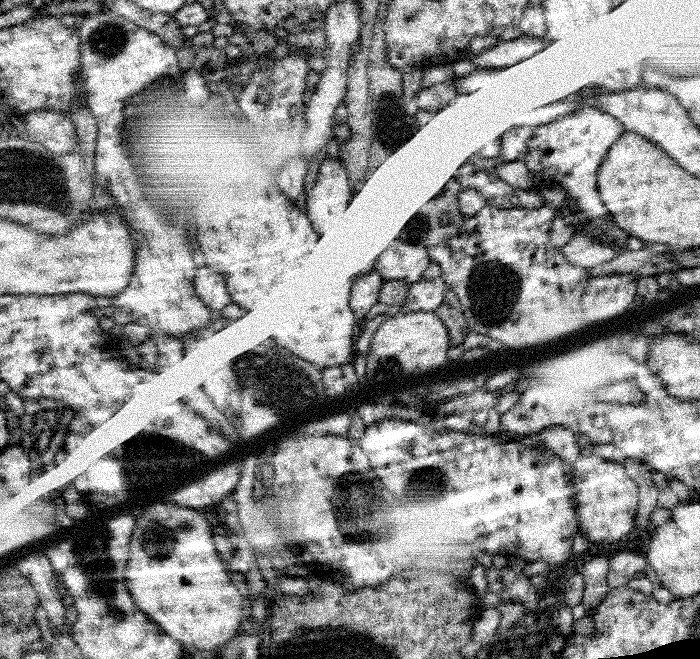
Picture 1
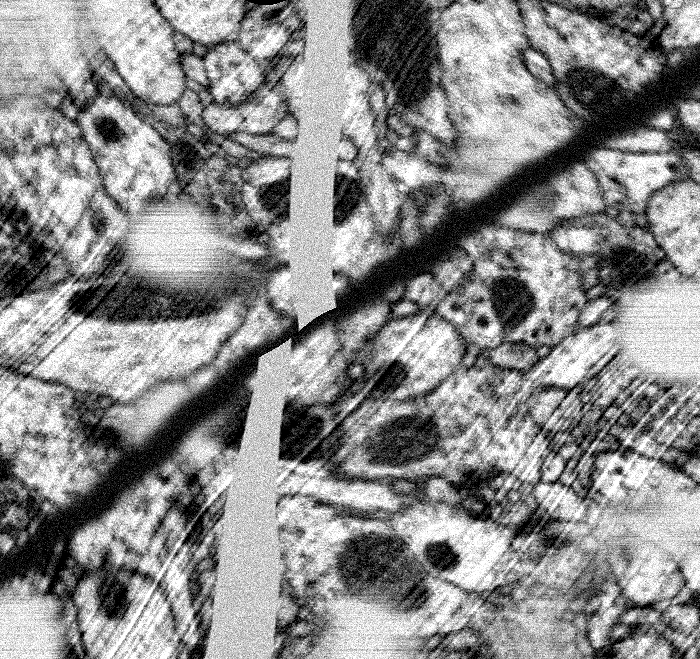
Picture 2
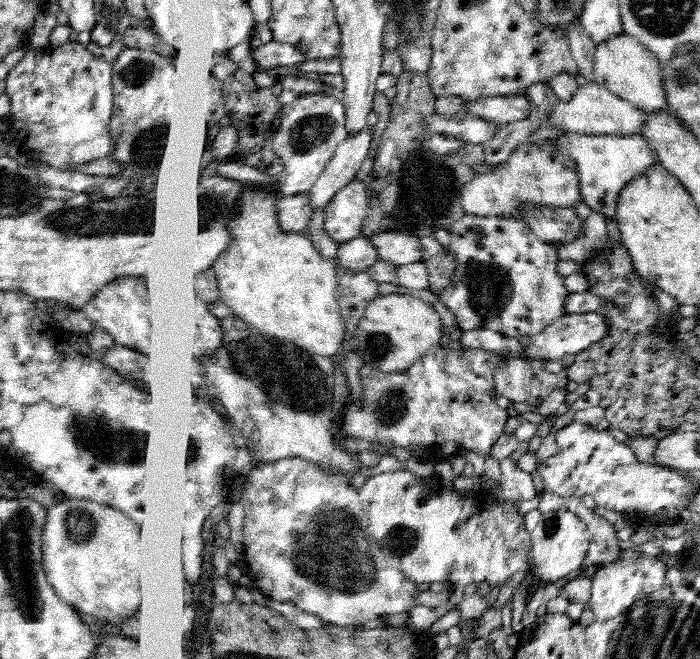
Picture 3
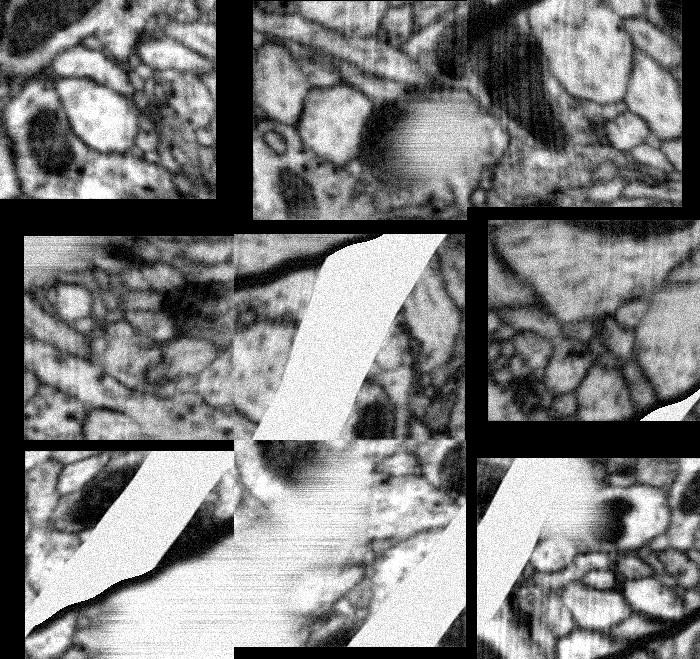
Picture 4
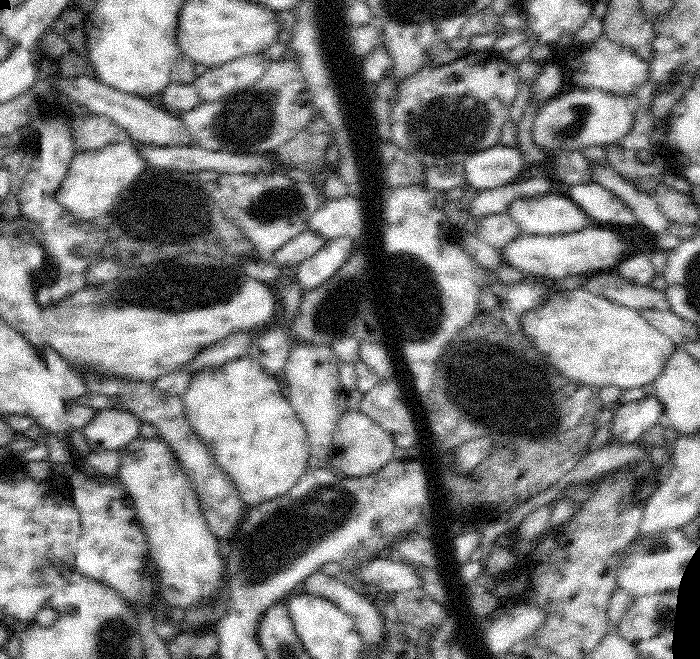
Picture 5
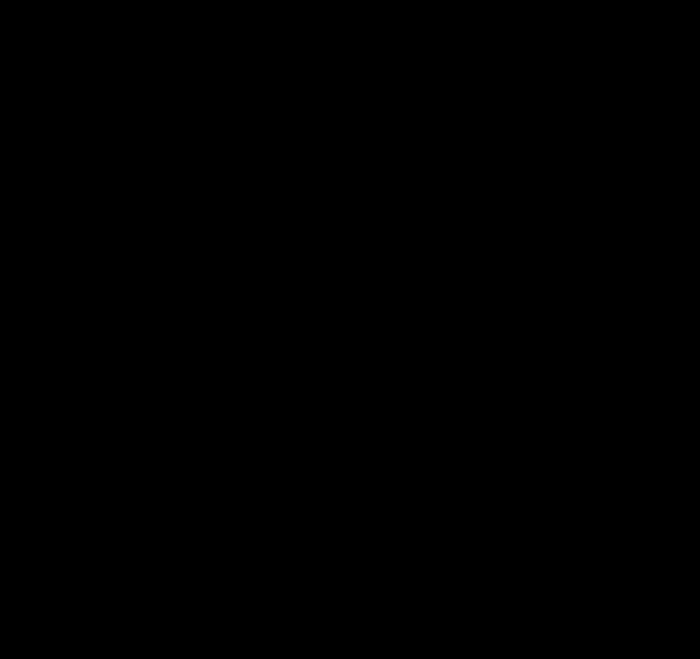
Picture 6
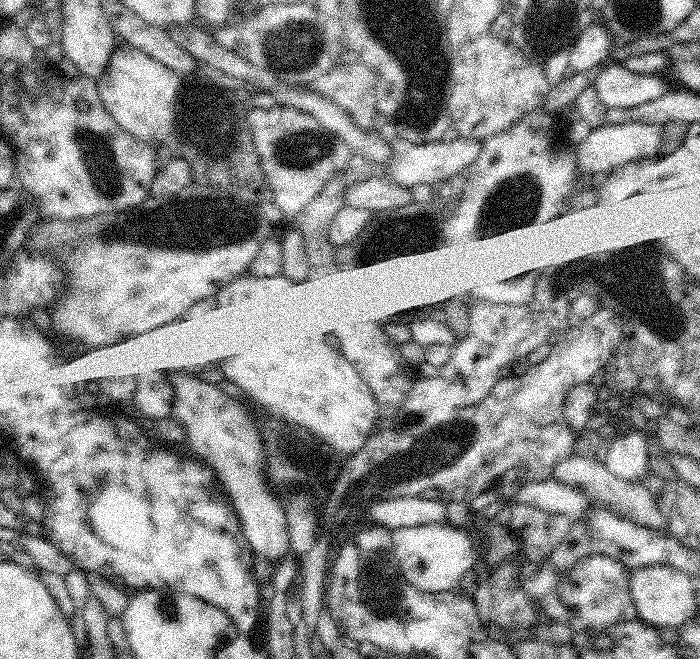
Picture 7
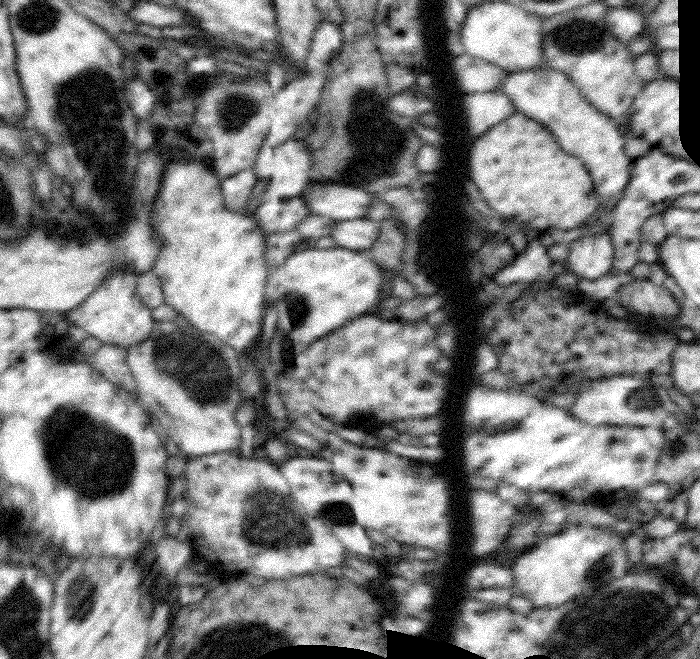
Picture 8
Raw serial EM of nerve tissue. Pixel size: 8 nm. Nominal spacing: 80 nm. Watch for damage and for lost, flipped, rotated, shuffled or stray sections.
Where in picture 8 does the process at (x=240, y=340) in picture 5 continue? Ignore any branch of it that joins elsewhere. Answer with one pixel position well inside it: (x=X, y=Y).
(x=237, y=189)

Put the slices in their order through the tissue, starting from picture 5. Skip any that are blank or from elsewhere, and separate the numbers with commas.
5, 4, 7, 2, 3, 8, 1

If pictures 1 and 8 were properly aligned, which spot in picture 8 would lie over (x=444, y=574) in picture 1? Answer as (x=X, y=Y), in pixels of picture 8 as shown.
(x=361, y=583)

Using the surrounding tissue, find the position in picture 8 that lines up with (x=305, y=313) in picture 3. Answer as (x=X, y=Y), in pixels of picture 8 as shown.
(x=230, y=307)

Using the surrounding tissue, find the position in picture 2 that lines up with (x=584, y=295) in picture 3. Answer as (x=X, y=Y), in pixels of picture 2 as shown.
(x=614, y=300)

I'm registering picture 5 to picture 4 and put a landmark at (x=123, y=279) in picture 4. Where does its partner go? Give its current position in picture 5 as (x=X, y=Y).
(x=489, y=546)

